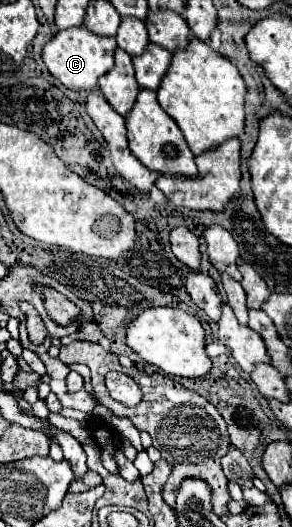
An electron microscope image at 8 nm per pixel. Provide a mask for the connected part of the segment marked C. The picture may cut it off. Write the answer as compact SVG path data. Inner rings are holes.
M85 26L59 30L41 50L41 58L45 66L49 68L51 76L55 76L65 88L75 92L87 92L97 88L97 78L111 70L115 64L113 52L115 52L115 38L109 36L97 36L89 32Z

